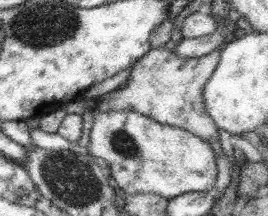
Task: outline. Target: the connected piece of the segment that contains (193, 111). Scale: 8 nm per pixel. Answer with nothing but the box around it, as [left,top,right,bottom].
[94,47,221,142]

